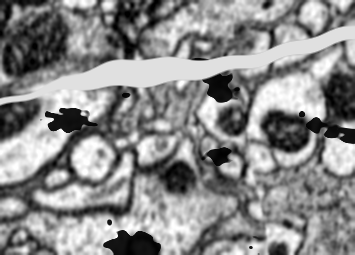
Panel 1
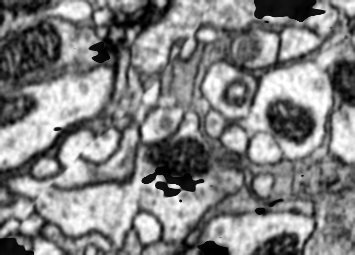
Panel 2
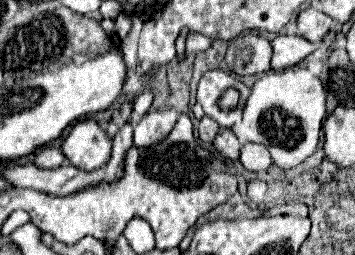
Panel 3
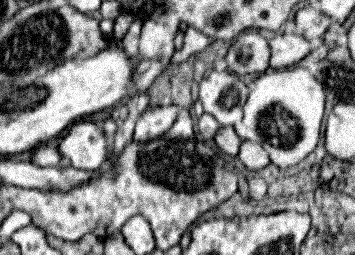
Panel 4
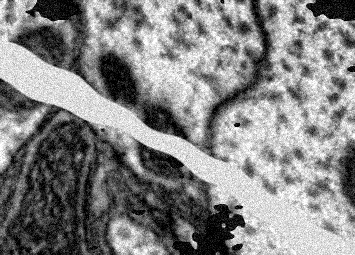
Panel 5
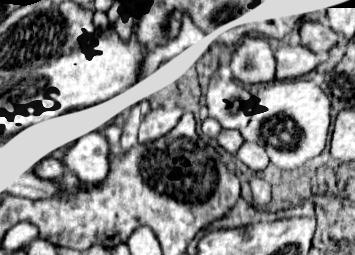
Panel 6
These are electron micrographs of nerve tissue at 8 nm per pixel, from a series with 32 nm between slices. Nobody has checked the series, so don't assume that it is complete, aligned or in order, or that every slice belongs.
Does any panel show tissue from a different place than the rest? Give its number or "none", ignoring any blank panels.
5

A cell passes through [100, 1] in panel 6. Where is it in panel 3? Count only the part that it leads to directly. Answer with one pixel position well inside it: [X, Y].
[112, 10]

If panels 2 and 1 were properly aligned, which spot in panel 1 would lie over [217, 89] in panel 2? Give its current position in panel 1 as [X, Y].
[213, 114]

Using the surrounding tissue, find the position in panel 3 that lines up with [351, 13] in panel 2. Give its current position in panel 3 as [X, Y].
[344, 21]

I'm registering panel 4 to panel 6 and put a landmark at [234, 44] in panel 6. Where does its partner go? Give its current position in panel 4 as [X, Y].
[232, 40]

